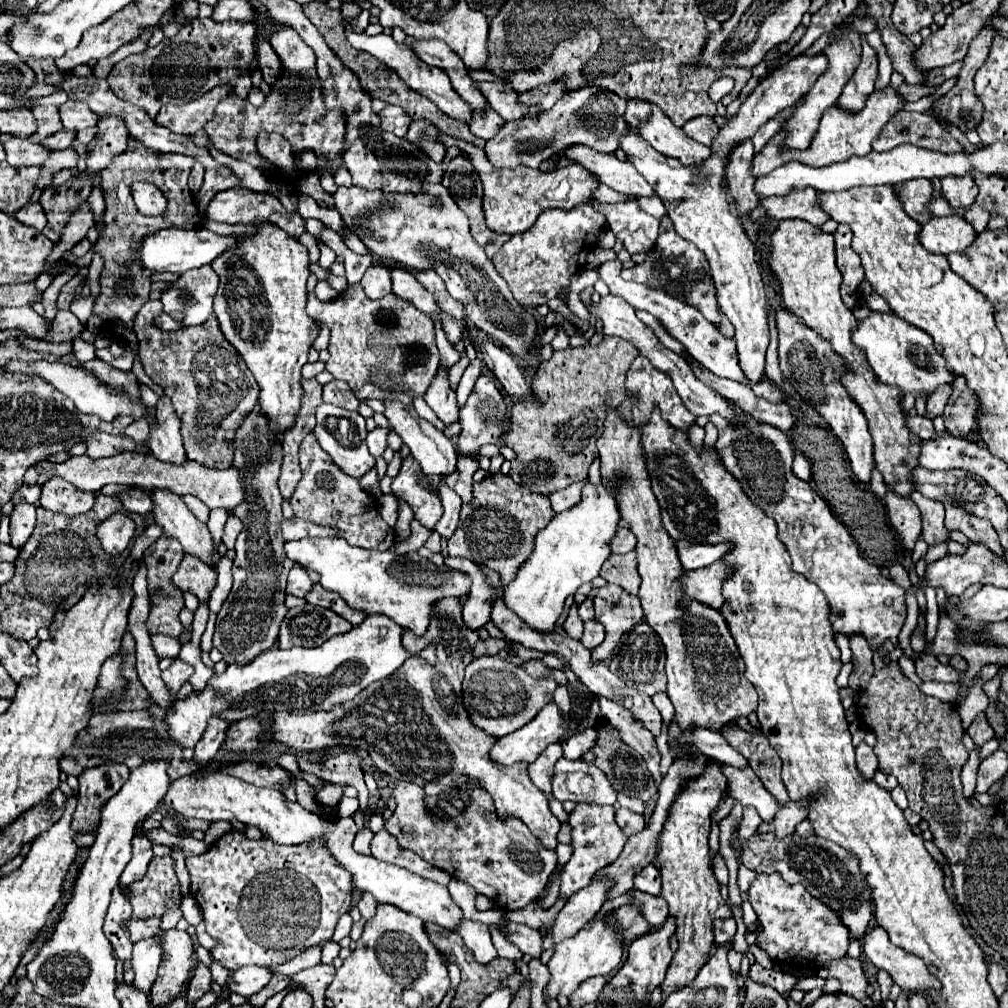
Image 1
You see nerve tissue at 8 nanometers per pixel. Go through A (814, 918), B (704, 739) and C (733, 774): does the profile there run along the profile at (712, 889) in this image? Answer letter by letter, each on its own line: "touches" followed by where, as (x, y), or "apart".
A: apart
B: touches (716, 761)
C: touches (725, 778)

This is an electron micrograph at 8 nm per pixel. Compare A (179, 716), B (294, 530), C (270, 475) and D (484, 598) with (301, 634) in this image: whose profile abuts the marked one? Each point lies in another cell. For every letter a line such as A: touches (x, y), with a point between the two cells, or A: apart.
A: touches (317, 645)
B: apart
C: touches (279, 627)
D: apart

